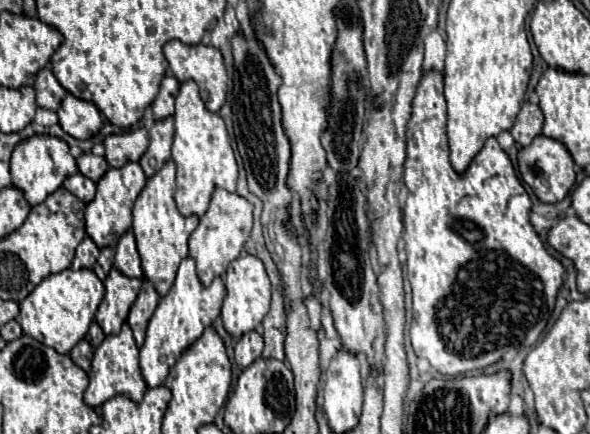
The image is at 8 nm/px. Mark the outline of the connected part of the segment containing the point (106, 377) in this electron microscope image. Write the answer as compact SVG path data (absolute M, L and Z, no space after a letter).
M128 323L122 325L122 331L118 335L108 335L104 343L96 349L92 359L92 371L90 371L90 385L84 391L84 403L88 407L100 407L104 401L112 399L114 395L128 395L134 403L140 403L146 391L146 383L142 379L140 367L138 367L138 347L134 343L132 331Z

